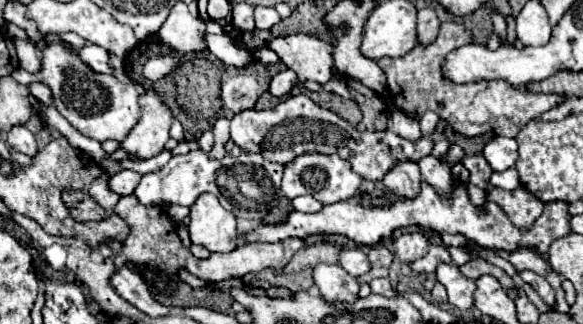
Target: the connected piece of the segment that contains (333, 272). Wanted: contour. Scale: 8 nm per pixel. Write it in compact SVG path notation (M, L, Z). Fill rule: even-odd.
M320 263L314 267L314 283L320 289L320 295L330 305L334 303L346 303L352 305L358 299L360 285L354 277L350 277L338 263L326 265Z

